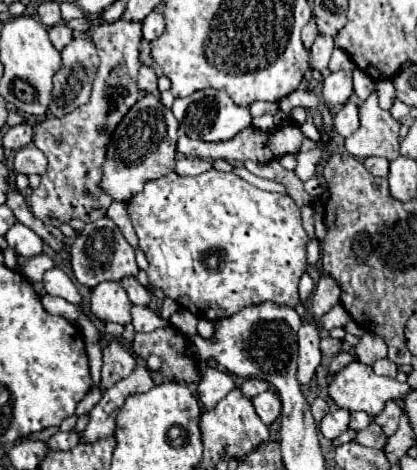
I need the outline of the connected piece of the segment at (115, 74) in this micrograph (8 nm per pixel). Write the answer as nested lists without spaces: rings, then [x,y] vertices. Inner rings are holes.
[[[119,19],[115,23],[97,25],[91,33],[91,39],[99,49],[101,65],[93,83],[89,103],[61,119],[47,117],[35,127],[33,143],[47,155],[49,167],[41,175],[41,185],[31,195],[31,211],[45,225],[61,227],[71,219],[93,223],[95,219],[103,219],[107,207],[113,203],[111,195],[107,195],[99,187],[99,179],[103,177],[103,163],[115,127],[141,97],[141,91],[137,87],[137,71],[141,67],[141,31],[141,21]]]

